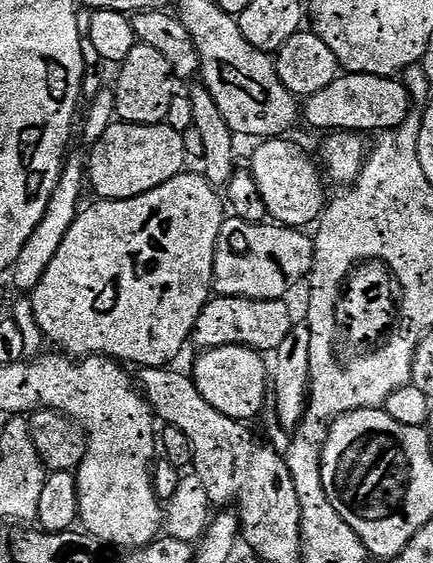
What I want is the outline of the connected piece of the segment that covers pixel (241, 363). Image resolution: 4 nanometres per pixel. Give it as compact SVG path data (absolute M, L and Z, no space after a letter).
M228 345L220 349L201 352L194 363L192 378L200 397L212 405L212 409L220 409L224 417L251 421L268 403L268 363L259 352L250 347Z

